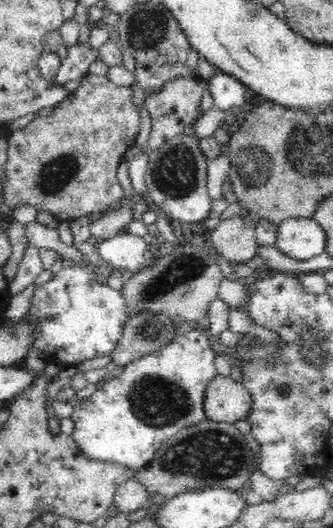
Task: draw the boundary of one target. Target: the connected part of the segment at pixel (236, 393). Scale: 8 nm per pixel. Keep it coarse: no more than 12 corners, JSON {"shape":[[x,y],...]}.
{"shape":[[219,376],[207,387],[213,421],[247,419],[253,396],[243,382]]}

